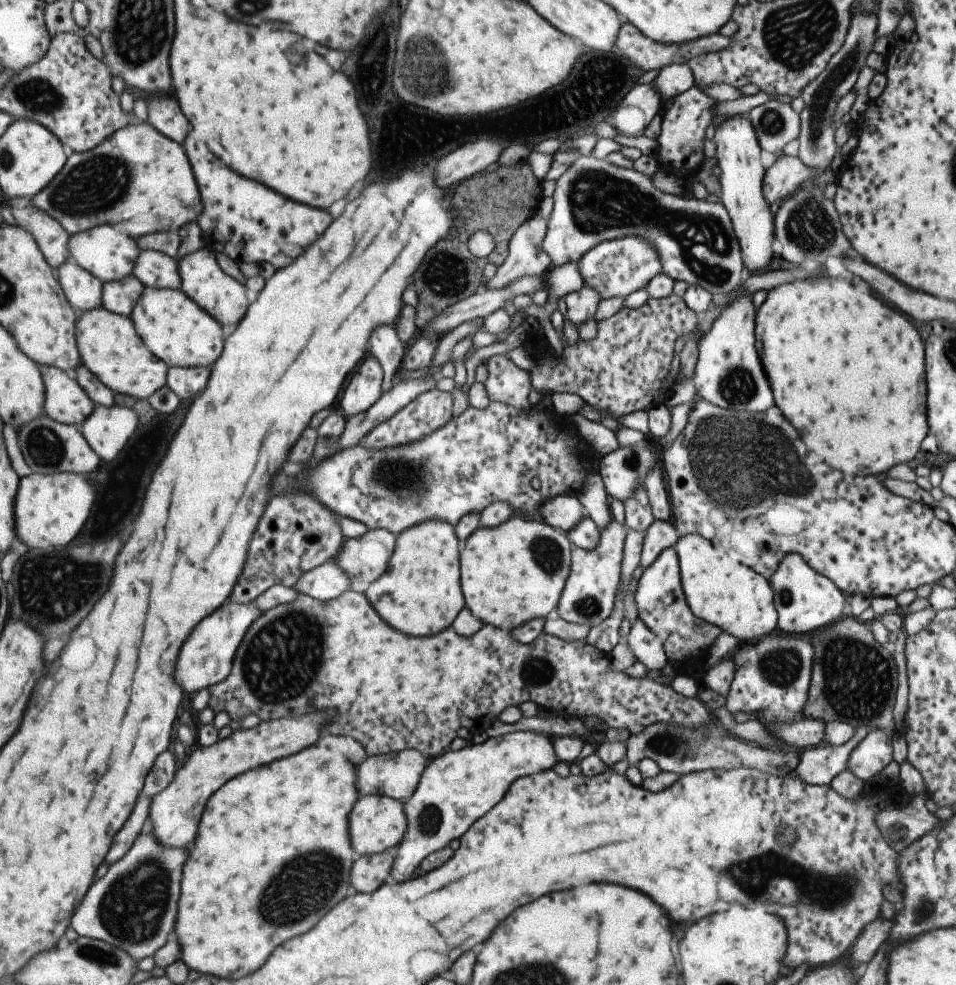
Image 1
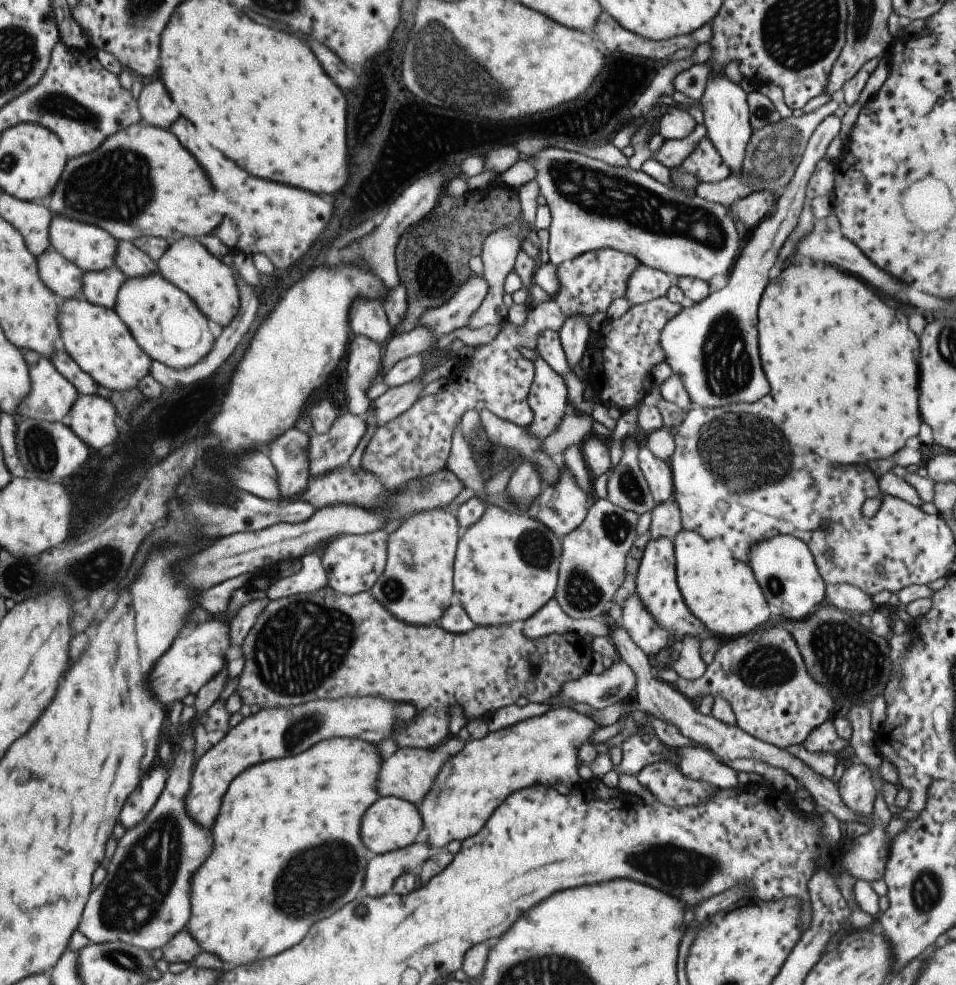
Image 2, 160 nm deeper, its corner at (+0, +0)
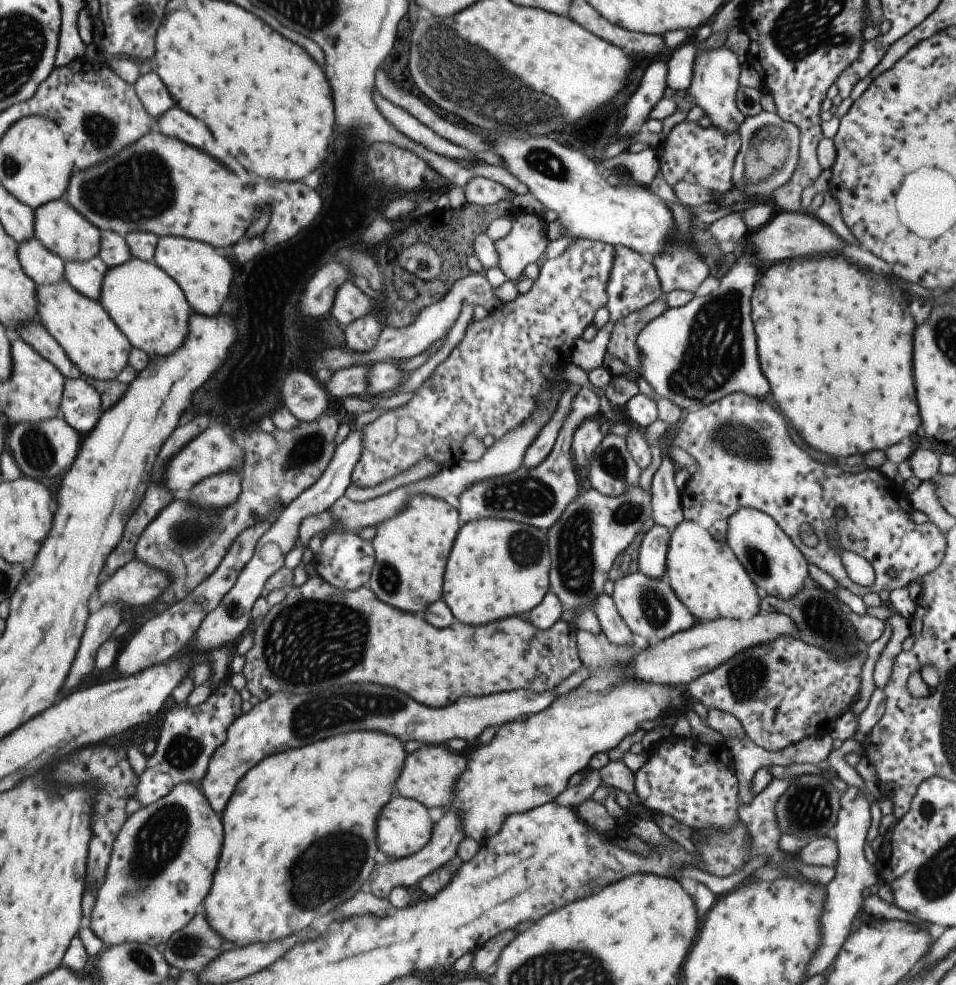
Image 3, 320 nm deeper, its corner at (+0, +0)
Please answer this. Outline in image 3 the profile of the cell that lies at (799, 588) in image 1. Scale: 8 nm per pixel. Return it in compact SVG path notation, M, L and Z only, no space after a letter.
M739 508L727 518L725 528L725 545L735 554L737 561L743 566L747 577L755 584L755 587L765 590L765 594L779 598L779 600L791 600L799 590L803 590L805 578L809 578L807 561L803 559L799 548L779 529L779 526L763 512L751 510L751 508Z

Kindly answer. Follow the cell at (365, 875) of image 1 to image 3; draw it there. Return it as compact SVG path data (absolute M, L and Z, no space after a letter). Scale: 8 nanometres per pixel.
M444 809L444 814L441 816L441 819L433 824L431 834L429 834L429 842L415 854L411 856L405 856L404 858L395 858L394 860L386 861L384 864L376 864L372 874L370 875L370 880L366 885L366 890L374 898L387 898L389 890L392 890L394 887L399 886L409 886L409 884L415 884L417 880L423 878L437 870L439 866L443 866L445 862L449 862L451 858L455 855L455 850L459 846L459 842L463 840L463 830L459 826L459 818L457 818L457 810L447 810Z

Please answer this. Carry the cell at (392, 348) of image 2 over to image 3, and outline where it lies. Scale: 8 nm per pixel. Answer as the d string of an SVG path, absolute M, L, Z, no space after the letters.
M357 364L349 370L333 372L329 382L323 386L325 392L331 396L330 399L342 400L346 397L367 397L367 368L371 364Z

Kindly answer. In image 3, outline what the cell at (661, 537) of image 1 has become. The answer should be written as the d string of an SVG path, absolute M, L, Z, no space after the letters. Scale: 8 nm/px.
M662 453L661 464L651 479L650 518L669 532L682 522L680 490L675 487L674 474L673 462Z

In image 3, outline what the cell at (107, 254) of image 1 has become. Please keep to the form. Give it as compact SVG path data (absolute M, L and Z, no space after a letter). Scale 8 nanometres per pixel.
M55 200L35 209L35 235L43 245L63 258L65 262L87 262L99 254L102 232L98 230L79 210L67 200Z

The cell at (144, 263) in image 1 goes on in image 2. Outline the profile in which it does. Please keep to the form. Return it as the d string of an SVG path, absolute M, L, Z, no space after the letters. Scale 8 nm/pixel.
M131 241L117 242L114 266L120 270L125 279L157 273L156 264L144 252L133 246Z

